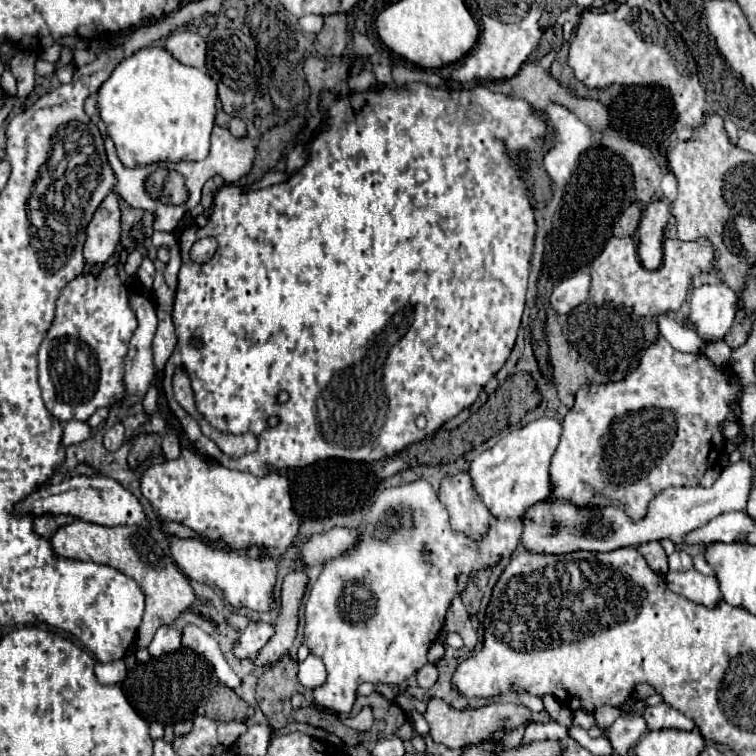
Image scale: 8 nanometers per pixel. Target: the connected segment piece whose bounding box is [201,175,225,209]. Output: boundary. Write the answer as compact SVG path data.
M215 175L215 177L211 177L211 179L203 185L203 199L201 199L201 205L203 205L205 209L211 207L211 203L213 203L213 193L215 193L223 183L225 183L225 181L223 181L219 175Z

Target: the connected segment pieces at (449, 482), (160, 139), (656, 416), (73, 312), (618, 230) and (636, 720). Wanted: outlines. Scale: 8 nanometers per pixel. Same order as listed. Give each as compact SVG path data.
M467 473L445 477L439 499L449 511L453 531L471 537L473 541L487 535L493 517L479 501L475 501L475 491L471 489L471 477L467 477Z
M145 47L131 57L123 59L111 77L99 89L99 113L107 125L107 133L111 135L117 155L125 167L151 165L151 163L175 163L175 161L201 161L209 153L209 137L215 123L217 113L217 89L215 81L195 69L175 61L161 47Z
M659 337L659 341L655 345L651 345L643 357L639 367L627 375L623 381L619 383L607 383L607 385L597 385L597 387L589 387L585 385L575 399L573 409L565 415L563 421L563 433L561 433L561 441L557 445L557 451L553 455L551 467L549 467L549 483L551 483L551 495L547 497L547 501L567 501L575 507L603 507L607 505L615 505L621 511L625 511L625 515L629 515L631 521L639 521L647 515L649 509L649 501L661 493L667 487L691 487L691 485L699 485L699 479L703 477L703 473L711 467L711 463L715 463L715 459L719 457L719 453L723 451L723 435L719 431L719 423L723 419L731 419L733 421L733 413L731 413L731 403L735 399L741 397L741 385L739 379L735 377L735 383L727 381L727 373L723 369L717 369L713 363L709 363L703 355L693 355L693 353L677 353L663 337Z
M117 265L103 267L99 273L79 275L67 283L57 299L55 321L39 347L39 385L43 391L43 403L47 411L59 421L87 421L99 407L117 403L123 389L123 361L127 355L127 341L137 329L135 313L127 301L127 287L123 285Z
M631 203L619 217L619 221L613 227L613 233L617 237L625 237L625 235L635 235L637 227L639 227L639 219L641 219L641 205L639 203Z
M619 717L607 731L607 739L609 743L613 745L613 749L619 753L619 755L627 755L627 749L631 745L635 745L641 735L647 731L647 723L643 721L643 717Z

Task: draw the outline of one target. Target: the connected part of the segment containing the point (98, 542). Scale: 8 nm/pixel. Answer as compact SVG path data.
M75 519L71 525L57 529L55 537L51 537L51 549L57 557L109 565L137 581L145 595L145 613L135 639L135 643L139 641L139 647L147 647L155 635L155 629L159 629L161 625L171 625L195 601L195 591L191 589L187 577L175 567L173 559L153 541L145 527L103 527Z

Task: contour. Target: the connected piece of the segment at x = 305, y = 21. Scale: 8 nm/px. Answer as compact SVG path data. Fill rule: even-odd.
M303 15L299 17L299 25L305 33L319 33L323 27L323 17L319 15Z

